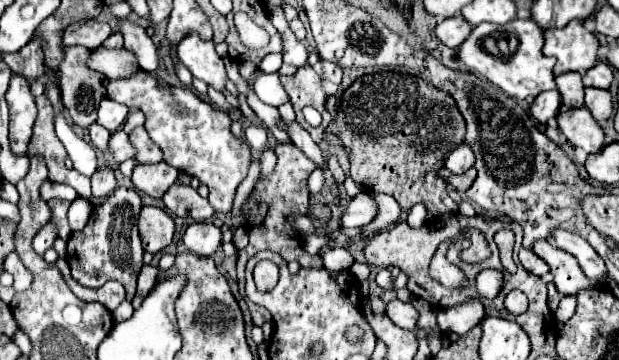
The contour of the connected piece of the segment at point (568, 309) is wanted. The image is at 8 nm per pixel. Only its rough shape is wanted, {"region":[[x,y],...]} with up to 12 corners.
{"region":[[564,296],[556,310],[558,322],[568,322],[576,308],[574,296]]}

